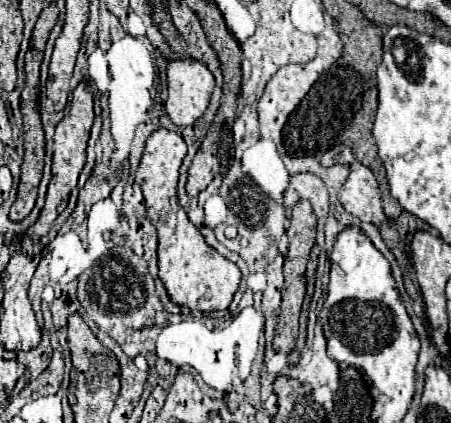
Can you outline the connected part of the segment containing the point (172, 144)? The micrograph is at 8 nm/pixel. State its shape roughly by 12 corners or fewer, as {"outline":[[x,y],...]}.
{"outline":[[156,129],[136,171],[176,305],[228,309],[242,273],[178,201],[186,141]]}

